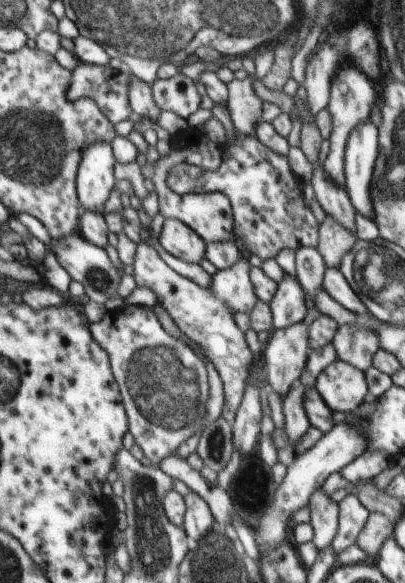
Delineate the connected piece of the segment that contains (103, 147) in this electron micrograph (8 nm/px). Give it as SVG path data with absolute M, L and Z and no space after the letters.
M97 140L83 150L75 176L75 188L81 209L102 213L109 194L114 191L115 162L112 144L109 142Z

